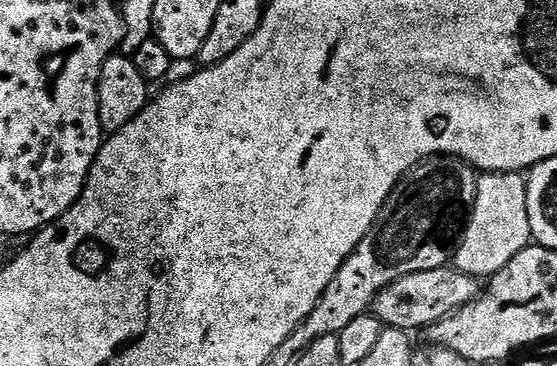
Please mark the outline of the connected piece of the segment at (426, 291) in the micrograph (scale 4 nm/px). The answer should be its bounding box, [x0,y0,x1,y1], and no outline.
[373,266,481,333]

